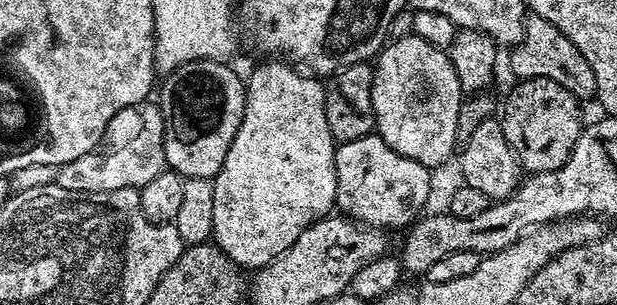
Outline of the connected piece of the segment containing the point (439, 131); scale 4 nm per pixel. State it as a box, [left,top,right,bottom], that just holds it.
[371,34,463,170]

